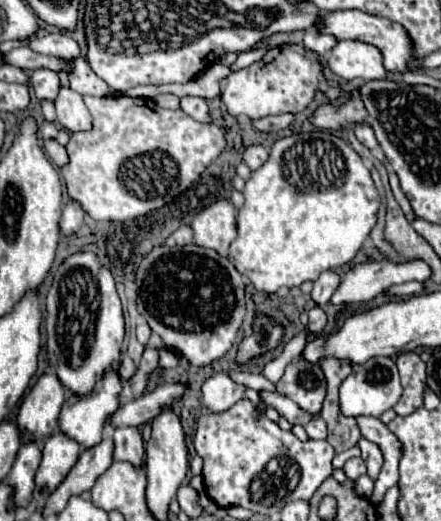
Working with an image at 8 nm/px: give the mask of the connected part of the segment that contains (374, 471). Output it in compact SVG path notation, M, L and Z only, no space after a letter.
M361 438L357 446L361 448L361 458L367 464L367 474L371 478L377 478L381 472L381 466L383 466L383 454L379 452L379 446L371 444L367 438Z

